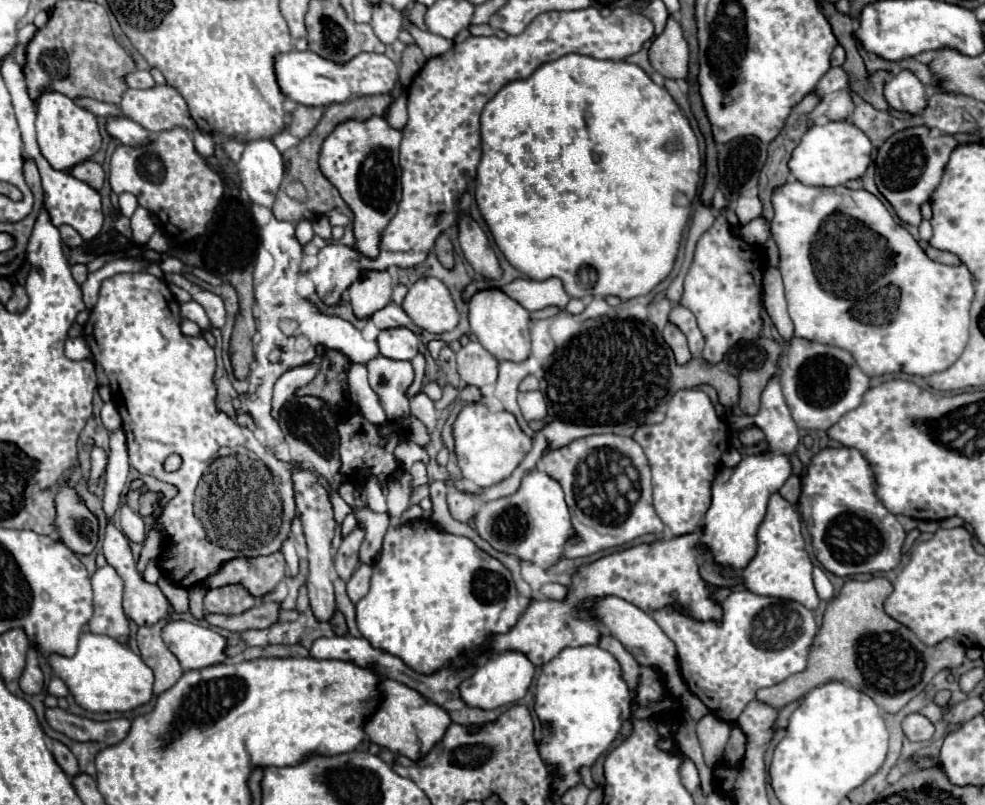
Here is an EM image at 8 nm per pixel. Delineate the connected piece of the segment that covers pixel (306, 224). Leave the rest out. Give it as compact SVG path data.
M298 221L296 223L296 235L298 235L298 243L302 243L302 247L306 247L314 237L312 221Z

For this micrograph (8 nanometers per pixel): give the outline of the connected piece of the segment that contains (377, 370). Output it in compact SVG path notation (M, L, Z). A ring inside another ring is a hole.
M378 355L368 363L370 387L380 397L380 405L390 421L402 421L410 415L408 387L414 381L414 369L410 361L394 361Z

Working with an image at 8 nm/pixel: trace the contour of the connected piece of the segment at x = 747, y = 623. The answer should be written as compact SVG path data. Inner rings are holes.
M734 591L722 603L720 621L696 621L672 605L650 615L674 641L680 671L688 689L722 721L736 721L762 687L776 685L806 667L810 643L816 637L812 611L798 601Z

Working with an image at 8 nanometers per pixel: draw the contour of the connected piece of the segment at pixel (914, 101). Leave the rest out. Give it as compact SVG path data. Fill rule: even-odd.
M902 69L890 81L886 81L884 97L890 107L908 113L918 113L926 107L926 87L908 69Z

